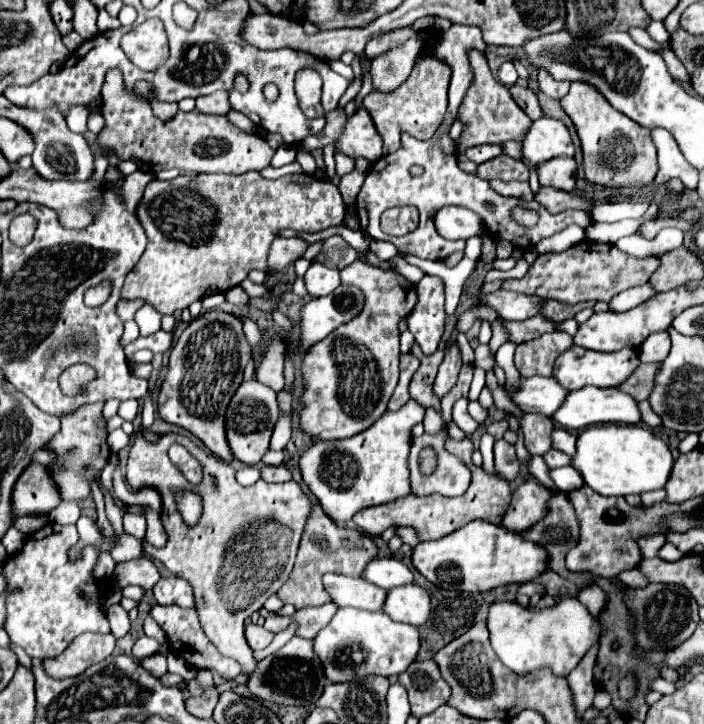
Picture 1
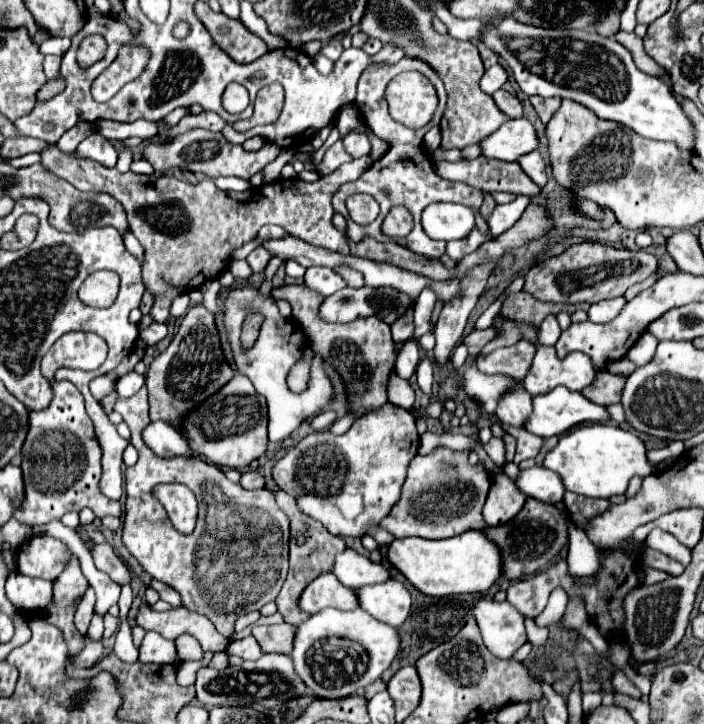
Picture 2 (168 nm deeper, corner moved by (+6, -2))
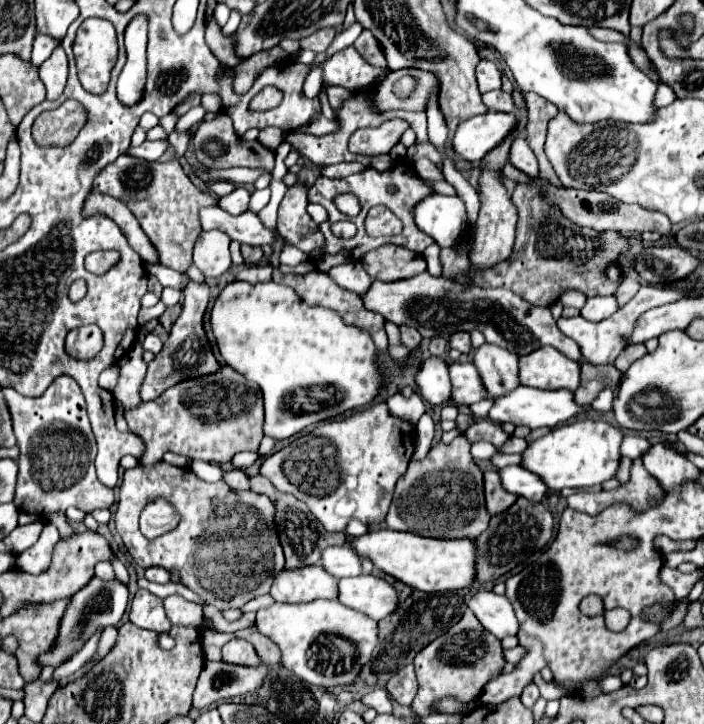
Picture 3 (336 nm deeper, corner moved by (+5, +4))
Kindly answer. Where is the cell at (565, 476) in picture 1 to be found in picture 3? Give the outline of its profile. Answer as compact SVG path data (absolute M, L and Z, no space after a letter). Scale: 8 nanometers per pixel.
M518 465L498 469L498 473L500 473L502 487L508 493L514 493L518 497L526 497L530 501L542 501L550 493L548 487L542 483L542 479L538 479L536 475L532 475L530 471L522 469Z

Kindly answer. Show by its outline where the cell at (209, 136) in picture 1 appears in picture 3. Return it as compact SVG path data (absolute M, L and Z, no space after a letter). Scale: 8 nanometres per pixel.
M224 111L218 113L212 121L200 123L200 127L196 129L190 145L196 151L198 163L208 167L208 169L224 169L224 167L250 167L250 169L256 169L258 167L258 169L266 169L268 173L272 173L272 169L274 169L274 151L262 147L260 143L248 143L248 141L240 139L234 133L232 119Z

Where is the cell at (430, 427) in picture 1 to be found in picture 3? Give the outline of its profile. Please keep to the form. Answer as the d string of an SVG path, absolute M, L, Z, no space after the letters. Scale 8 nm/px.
M458 435L450 445L434 445L426 459L412 461L396 483L394 499L386 515L386 527L410 531L432 539L474 539L488 527L490 515L484 503L484 477L470 455L470 441Z

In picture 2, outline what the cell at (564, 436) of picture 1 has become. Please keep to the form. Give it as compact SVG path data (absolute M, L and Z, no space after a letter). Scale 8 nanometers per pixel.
M498 419L498 423L503 427L506 433L513 435L517 439L517 453L515 453L515 463L521 463L523 459L531 459L537 457L537 453L543 447L543 437L537 437L525 429L511 427Z

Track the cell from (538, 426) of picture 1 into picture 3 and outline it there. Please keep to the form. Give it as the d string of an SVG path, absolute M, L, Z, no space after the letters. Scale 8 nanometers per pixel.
M482 343L478 349L474 349L472 361L490 399L496 399L520 385L518 355L514 355L514 351L506 351L494 343Z

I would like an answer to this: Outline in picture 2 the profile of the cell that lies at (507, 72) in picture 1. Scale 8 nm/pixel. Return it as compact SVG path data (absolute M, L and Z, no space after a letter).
M493 65L485 71L485 75L481 77L481 89L489 95L493 95L497 89L501 89L507 81L507 71L501 65Z

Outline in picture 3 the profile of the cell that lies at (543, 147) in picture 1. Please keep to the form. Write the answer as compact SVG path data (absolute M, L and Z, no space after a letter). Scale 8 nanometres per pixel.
M486 111L478 117L470 117L456 127L452 137L452 149L464 161L478 163L490 149L502 143L502 139L514 129L516 113Z

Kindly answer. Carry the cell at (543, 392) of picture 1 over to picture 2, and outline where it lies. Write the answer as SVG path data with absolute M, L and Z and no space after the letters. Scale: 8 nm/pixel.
M471 367L463 375L463 389L469 397L473 397L481 409L485 409L489 415L497 411L497 401L501 399L501 393L513 385L511 377L501 375L485 375L477 367Z

